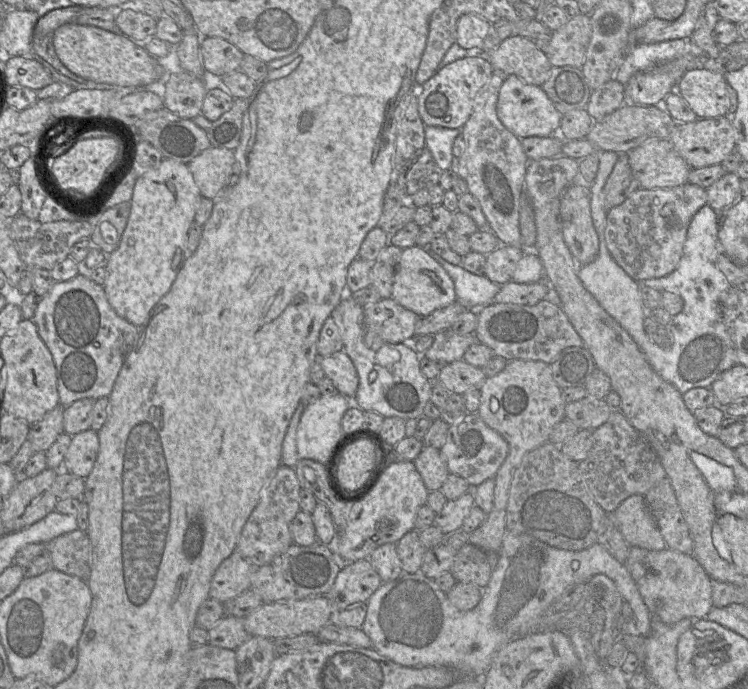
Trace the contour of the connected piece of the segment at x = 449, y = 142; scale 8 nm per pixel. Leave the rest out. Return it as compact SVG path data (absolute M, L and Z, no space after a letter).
M425 126L425 144L431 152L437 170L446 171L453 169L454 156L452 146L461 130L444 127Z

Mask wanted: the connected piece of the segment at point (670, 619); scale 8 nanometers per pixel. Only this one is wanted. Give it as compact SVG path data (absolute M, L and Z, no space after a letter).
M631 546L624 564L635 581L651 615L656 615L664 624L672 625L684 618L704 619L713 608L711 578L693 555L685 555L669 548L652 551Z

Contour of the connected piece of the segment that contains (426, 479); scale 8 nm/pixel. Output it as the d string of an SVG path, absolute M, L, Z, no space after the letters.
M424 446L413 462L428 491L440 490L450 474L440 449Z

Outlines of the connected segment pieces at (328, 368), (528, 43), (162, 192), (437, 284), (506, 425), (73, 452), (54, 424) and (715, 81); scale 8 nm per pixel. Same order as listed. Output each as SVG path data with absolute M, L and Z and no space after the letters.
M344 351L327 357L318 355L315 363L322 367L325 376L332 380L339 393L353 399L359 386L359 377L351 358Z
M512 35L502 40L494 50L480 51L477 55L486 58L494 71L506 76L516 75L524 82L542 86L548 79L552 65L546 54L531 40Z
M164 158L157 167L141 170L120 244L106 262L103 287L109 304L121 318L143 326L151 310L170 290L188 256L186 238L201 199L186 163Z
M417 245L402 251L394 277L392 298L420 317L426 317L457 301L452 278L425 248Z
M511 360L495 376L486 378L479 387L480 418L507 441L509 453L494 476L494 507L484 522L469 534L469 543L485 552L499 552L507 533L506 508L513 474L524 455L546 443L553 429L565 418L566 402L555 382L550 365L543 361Z
M88 429L72 436L63 469L86 479L93 469L99 449L97 431Z
M57 405L41 420L30 425L27 440L33 452L46 452L56 439L64 433L64 407Z
M706 68L686 72L676 86L698 118L727 116L729 101L725 75Z

